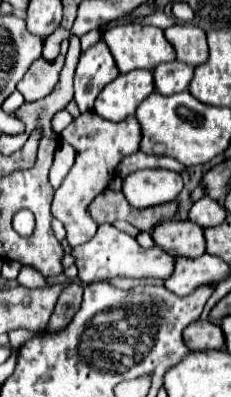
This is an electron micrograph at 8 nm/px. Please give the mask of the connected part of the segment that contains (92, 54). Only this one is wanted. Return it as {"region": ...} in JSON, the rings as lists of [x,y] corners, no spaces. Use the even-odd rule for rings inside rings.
{"region":[[[103,40],[91,46],[81,54],[77,70],[75,70],[75,102],[81,112],[93,110],[93,102],[105,84],[113,82],[119,76],[115,62],[111,60],[111,52]]]}

